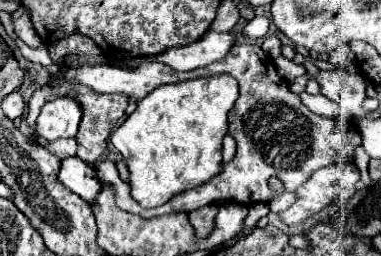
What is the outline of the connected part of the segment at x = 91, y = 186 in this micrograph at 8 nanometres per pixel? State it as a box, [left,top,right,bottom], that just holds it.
[59,157,101,203]

